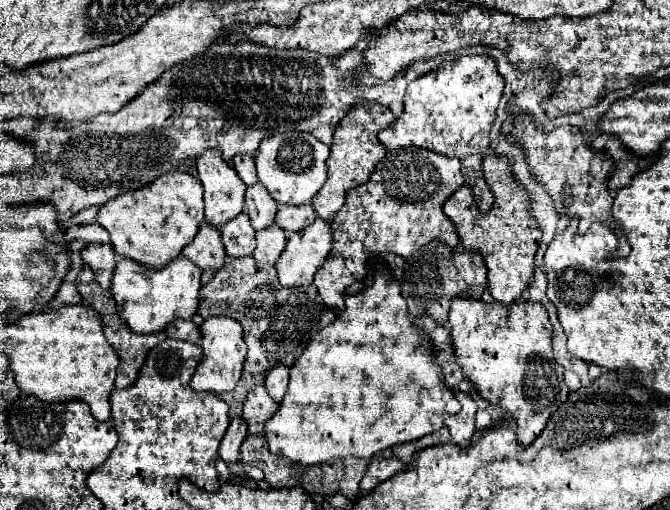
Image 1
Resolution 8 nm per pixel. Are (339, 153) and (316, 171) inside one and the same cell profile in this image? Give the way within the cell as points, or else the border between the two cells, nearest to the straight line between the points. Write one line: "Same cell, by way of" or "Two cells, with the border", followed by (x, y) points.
Two cells, with the border (311, 204), (313, 198), (316, 196), (316, 193), (320, 191), (322, 185), (324, 185), (327, 179), (326, 161), (330, 156), (330, 146)

